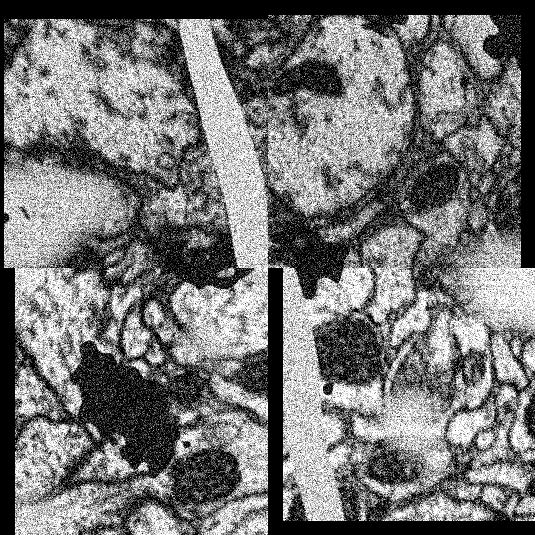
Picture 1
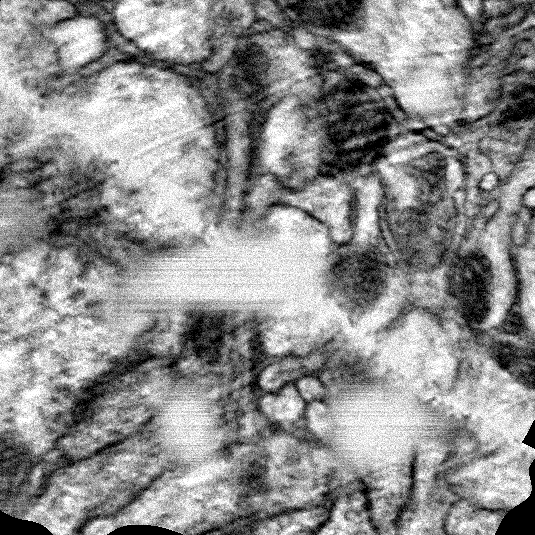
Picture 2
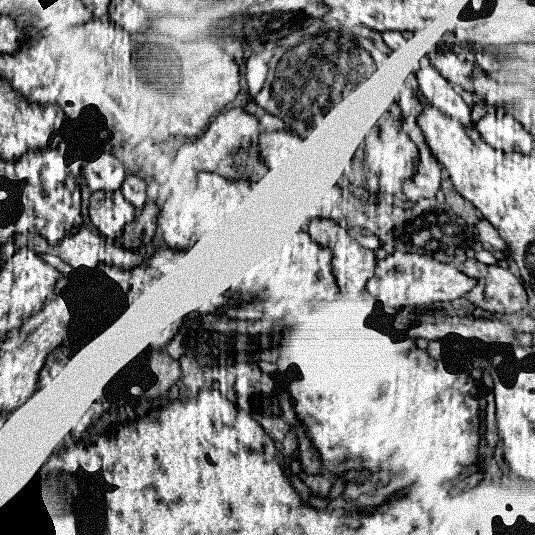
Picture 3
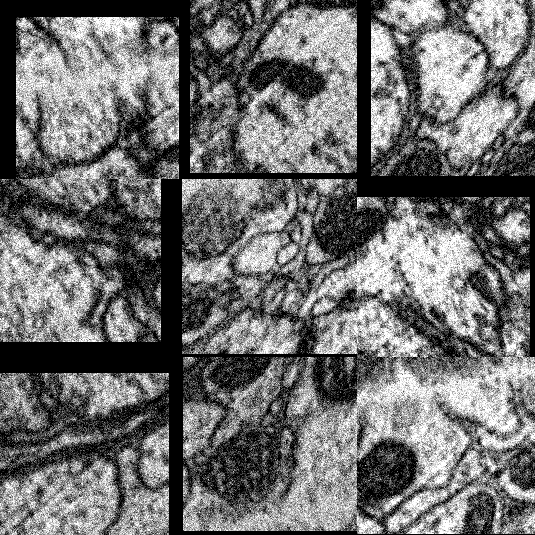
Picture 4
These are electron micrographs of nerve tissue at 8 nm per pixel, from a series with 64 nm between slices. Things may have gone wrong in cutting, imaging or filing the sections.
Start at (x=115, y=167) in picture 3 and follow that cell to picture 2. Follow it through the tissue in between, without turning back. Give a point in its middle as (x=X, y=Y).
(x=319, y=422)

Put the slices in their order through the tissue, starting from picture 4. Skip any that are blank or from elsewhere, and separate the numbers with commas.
4, 1, 2, 3

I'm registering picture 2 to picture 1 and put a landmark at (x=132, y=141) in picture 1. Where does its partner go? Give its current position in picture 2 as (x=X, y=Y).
(x=85, y=343)

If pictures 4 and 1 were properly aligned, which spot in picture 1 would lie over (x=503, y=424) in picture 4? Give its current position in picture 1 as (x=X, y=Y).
(x=375, y=418)

